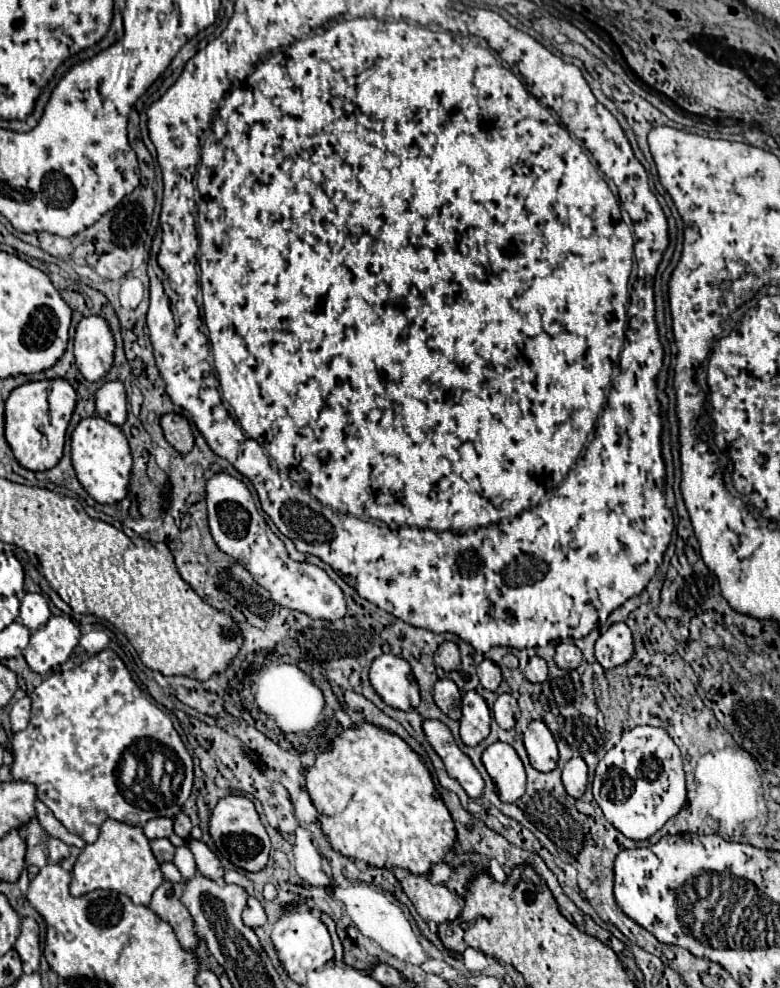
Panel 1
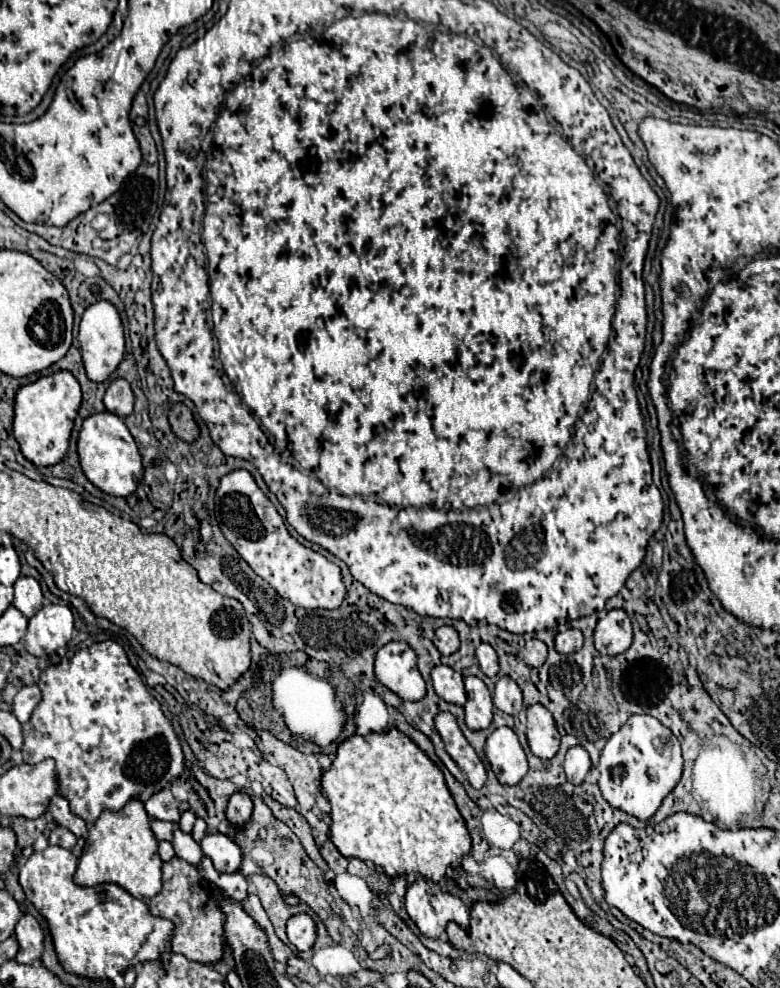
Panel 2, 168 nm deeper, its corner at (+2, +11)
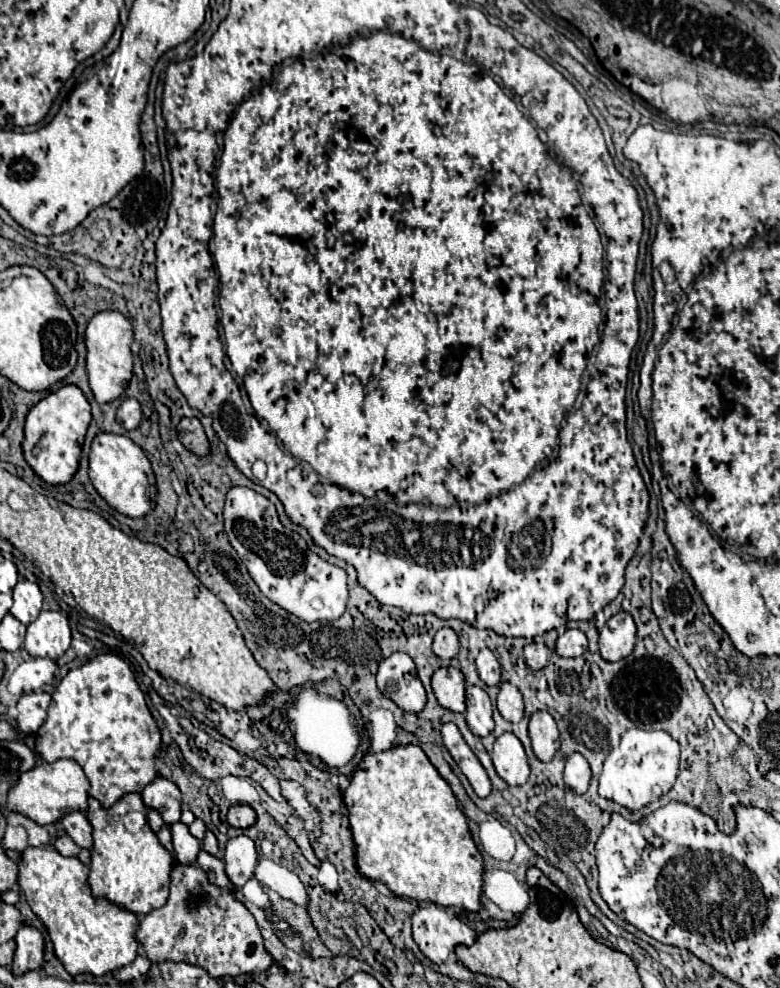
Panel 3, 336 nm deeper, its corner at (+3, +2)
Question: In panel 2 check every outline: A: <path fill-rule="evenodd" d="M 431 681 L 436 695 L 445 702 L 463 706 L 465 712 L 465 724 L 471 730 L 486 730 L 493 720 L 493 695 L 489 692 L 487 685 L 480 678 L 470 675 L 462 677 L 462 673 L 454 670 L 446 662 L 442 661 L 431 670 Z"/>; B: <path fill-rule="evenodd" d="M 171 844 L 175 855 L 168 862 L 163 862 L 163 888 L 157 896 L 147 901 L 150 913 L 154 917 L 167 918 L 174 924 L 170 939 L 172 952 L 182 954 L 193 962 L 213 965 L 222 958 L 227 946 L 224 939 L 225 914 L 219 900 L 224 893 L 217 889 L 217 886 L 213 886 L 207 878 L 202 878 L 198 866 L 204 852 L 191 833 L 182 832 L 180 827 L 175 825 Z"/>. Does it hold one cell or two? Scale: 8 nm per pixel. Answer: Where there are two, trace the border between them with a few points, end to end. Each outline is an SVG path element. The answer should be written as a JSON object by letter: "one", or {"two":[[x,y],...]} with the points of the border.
{"A":{"two":[[465,677],[466,701],[463,705]]},"B":{"two":[[174,855],[186,861],[197,867]]}}

